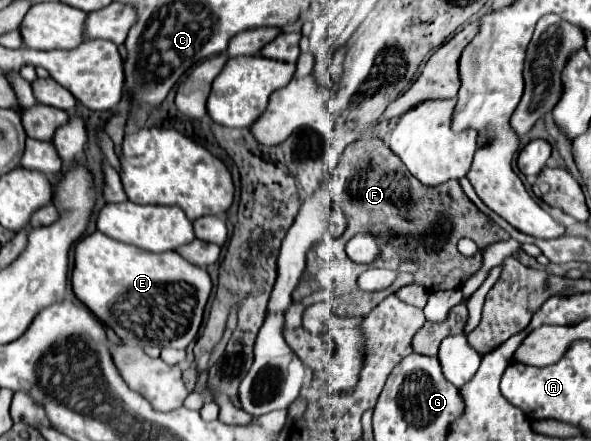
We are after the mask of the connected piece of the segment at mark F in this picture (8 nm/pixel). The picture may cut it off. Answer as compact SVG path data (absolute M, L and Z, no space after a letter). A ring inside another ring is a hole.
M373 135L353 141L343 151L335 175L337 187L333 189L333 201L343 207L349 227L341 237L325 239L321 245L339 251L339 271L333 277L333 297L329 301L339 317L365 317L387 295L409 283L423 285L427 291L457 289L481 267L481 249L485 249L489 243L509 239L505 229L501 229L493 219L489 219L471 203L459 181L447 181L439 187L425 187L407 171L403 161L391 153L389 145L381 137ZM361 231L371 231L379 239L381 255L373 265L357 265L343 253L345 243ZM461 237L469 237L477 243L479 251L473 257L465 257L457 251L457 241ZM401 259L417 261L419 271L397 273L397 279L391 283L391 287L383 291L371 293L357 287L357 279L363 273L363 267L391 267L397 271Z

